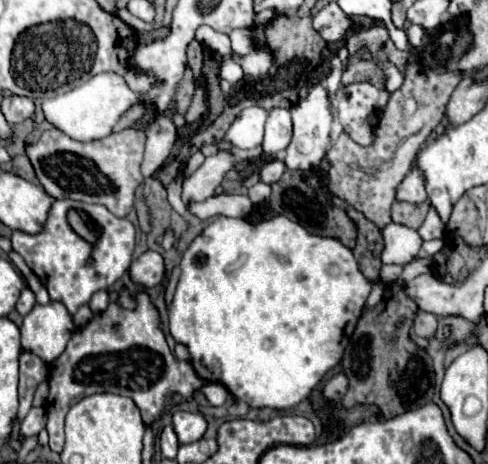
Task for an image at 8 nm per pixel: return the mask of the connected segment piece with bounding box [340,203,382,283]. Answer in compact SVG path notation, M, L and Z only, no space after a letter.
M340 203L340 207L348 213L348 217L356 223L358 229L358 237L356 237L356 247L354 247L354 257L360 265L362 275L368 281L378 281L378 273L380 273L380 253L382 253L382 233L378 231L376 225L372 225L362 213L358 213L356 209L348 209L346 203Z

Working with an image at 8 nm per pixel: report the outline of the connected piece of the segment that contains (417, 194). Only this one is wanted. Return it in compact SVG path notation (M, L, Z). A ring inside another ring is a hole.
M410 169L410 173L404 177L396 191L398 201L408 201L408 203L424 203L426 201L426 189L424 189L424 179L418 169Z

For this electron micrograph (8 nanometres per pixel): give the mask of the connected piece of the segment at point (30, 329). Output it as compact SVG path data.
M50 301L46 305L34 305L34 309L24 317L20 331L22 349L36 353L46 363L52 363L52 359L64 351L76 327L66 307Z

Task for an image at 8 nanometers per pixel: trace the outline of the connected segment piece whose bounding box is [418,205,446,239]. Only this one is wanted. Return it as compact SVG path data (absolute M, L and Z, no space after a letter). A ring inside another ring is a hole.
M430 205L430 211L428 211L428 215L426 215L426 221L424 221L422 227L418 229L420 237L422 237L422 239L436 239L436 237L444 237L444 231L446 231L446 229L444 229L444 223L442 223L438 211Z

